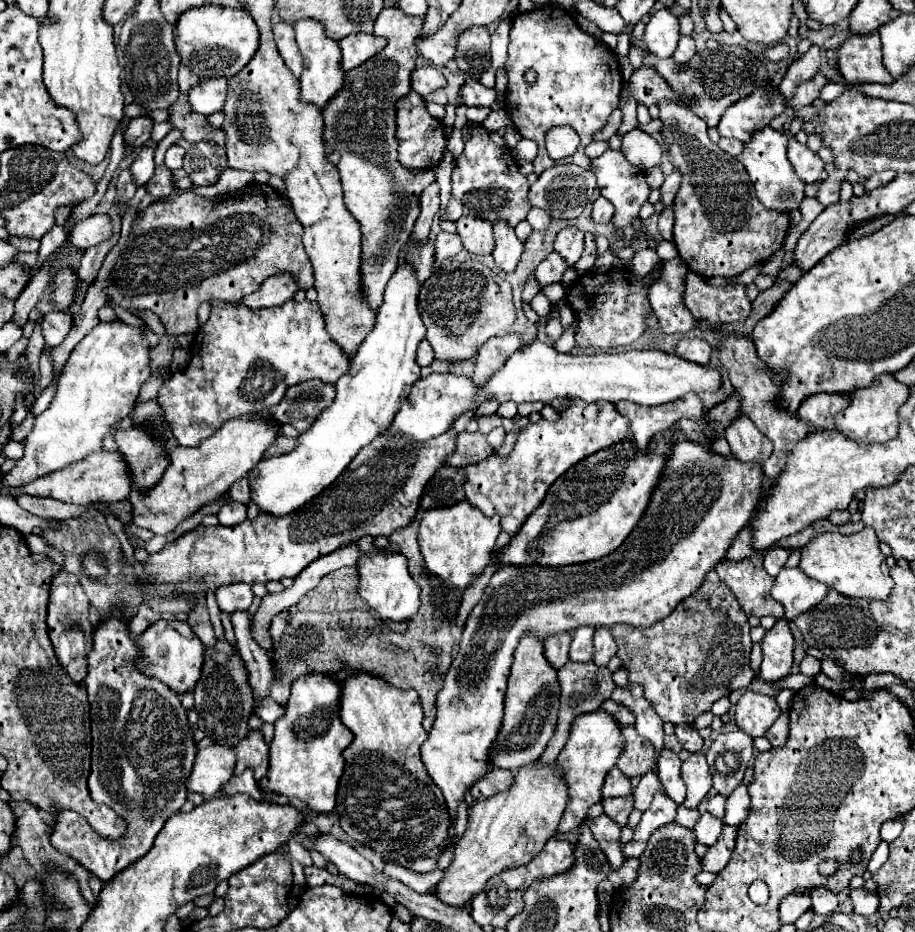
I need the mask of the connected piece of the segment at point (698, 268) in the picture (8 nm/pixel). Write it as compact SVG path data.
M660 100L658 104L664 144L668 144L668 158L674 170L682 174L680 190L674 198L674 244L678 248L680 258L688 264L688 268L704 278L736 278L750 266L766 262L784 242L788 228L790 228L790 216L788 212L776 212L770 208L764 208L754 192L754 186L744 170L744 166L722 152L718 144L710 142L706 134L706 124L696 114L692 114L690 108L682 106L676 100Z

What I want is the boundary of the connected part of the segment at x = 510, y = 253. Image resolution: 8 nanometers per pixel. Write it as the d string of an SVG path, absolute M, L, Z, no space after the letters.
M496 220L494 240L496 240L496 248L492 254L498 268L502 268L504 272L512 272L520 260L520 254L524 252L522 242L516 238L514 228L504 224L502 220Z

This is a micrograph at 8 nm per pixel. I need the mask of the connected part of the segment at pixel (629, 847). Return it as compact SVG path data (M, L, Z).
M658 792L652 800L652 806L642 814L640 824L634 828L634 838L624 846L624 854L628 858L638 858L644 852L650 834L676 818L676 808L678 806L664 792Z

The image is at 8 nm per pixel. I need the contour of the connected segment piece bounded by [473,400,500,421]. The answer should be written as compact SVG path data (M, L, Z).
M496 400L485 401L478 407L473 420L477 421L480 416L487 416L487 415L489 416L489 415L496 413L499 405L500 403Z

